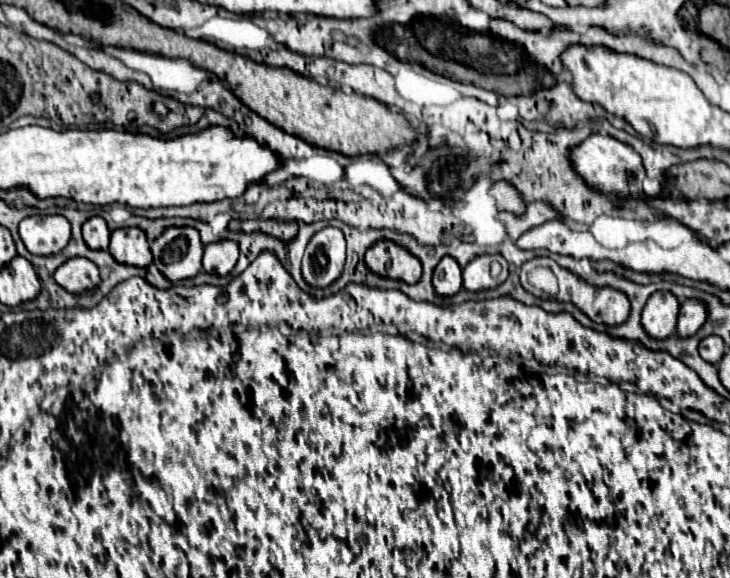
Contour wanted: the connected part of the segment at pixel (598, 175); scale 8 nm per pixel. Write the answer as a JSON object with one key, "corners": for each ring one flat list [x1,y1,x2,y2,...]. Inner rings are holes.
{"corners":[[596,132,596,134,590,134,580,146,572,148,570,160,574,164,574,170,584,178,584,182,590,188,596,188,620,198,628,198,628,196,638,200,646,198,642,188,646,180,646,170,642,166,642,158,632,150,632,146]]}

